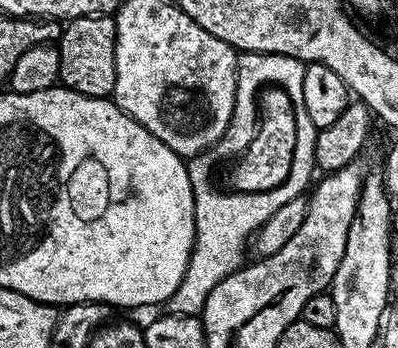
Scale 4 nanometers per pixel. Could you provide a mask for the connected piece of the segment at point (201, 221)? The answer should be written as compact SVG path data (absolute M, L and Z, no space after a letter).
M244 53L239 56L232 119L224 135L214 145L217 149L242 149L242 145L250 141L250 121L254 121L254 101L250 101L250 93L254 93L254 89L258 89L262 81L278 81L278 85L286 85L286 89L294 93L294 113L298 113L298 161L294 161L294 173L290 173L290 181L286 181L282 189L274 189L274 193L262 193L262 197L210 197L210 193L214 193L214 189L210 189L210 165L214 165L214 152L205 149L203 153L197 153L189 158L186 170L194 192L194 250L180 287L176 287L176 291L170 296L169 312L179 315L201 314L212 287L216 287L216 283L226 278L226 271L232 271L232 267L235 267L228 259L232 253L236 229L258 230L265 221L272 219L272 215L276 215L278 208L288 203L288 199L296 199L307 192L311 184L310 172L315 172L316 169L314 164L316 130L312 119L308 119L308 111L304 111L305 70L306 65L297 61L295 57L275 53Z

